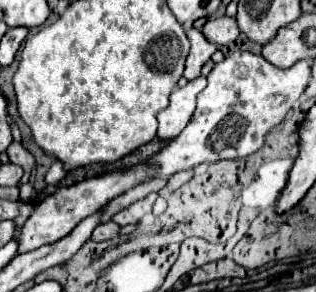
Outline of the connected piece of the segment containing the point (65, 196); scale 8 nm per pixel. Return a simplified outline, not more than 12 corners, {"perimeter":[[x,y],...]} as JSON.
{"perimeter":[[143,162],[41,200],[17,254],[65,238],[153,170]]}

